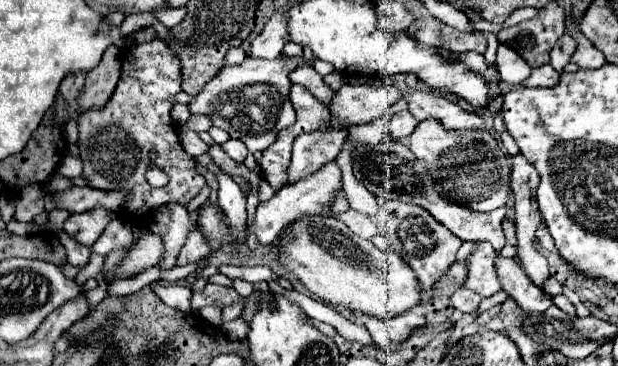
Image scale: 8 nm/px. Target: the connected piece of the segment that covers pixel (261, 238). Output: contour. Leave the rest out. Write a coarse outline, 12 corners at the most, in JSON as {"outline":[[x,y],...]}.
{"outline":[[336,161],[260,203],[244,241],[262,245],[342,189]]}

